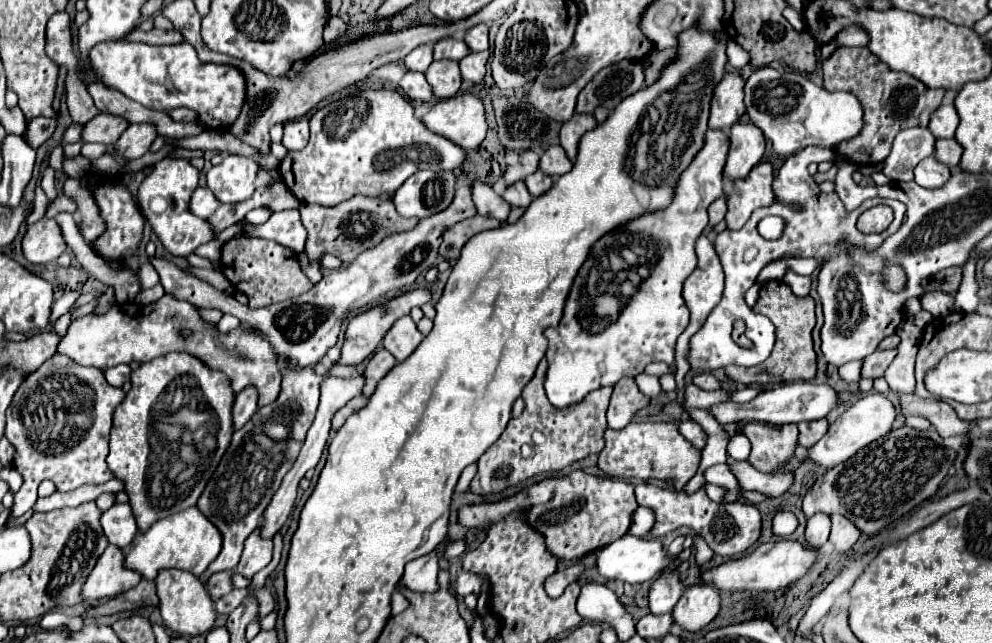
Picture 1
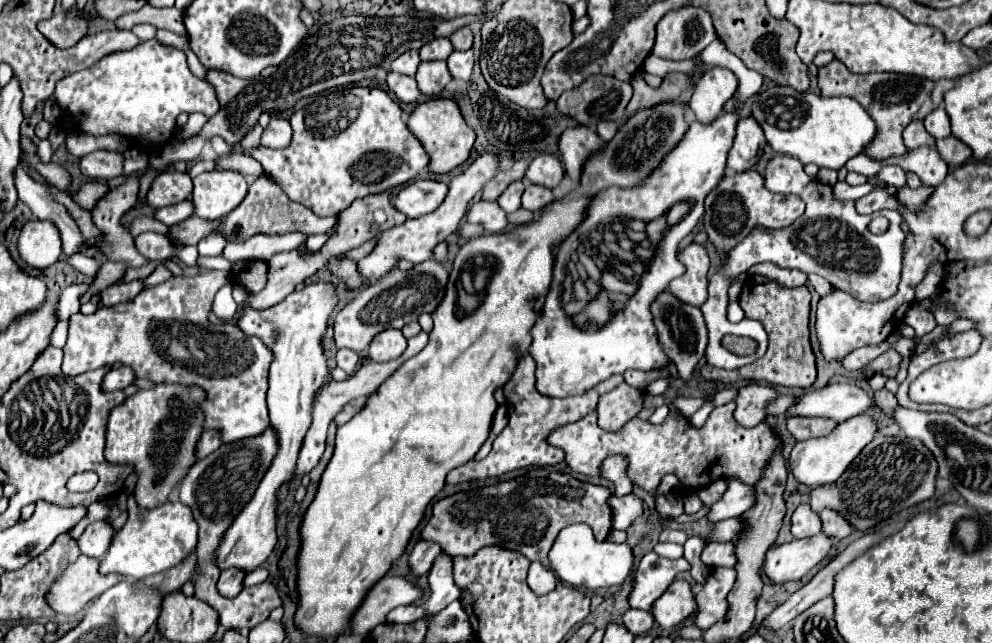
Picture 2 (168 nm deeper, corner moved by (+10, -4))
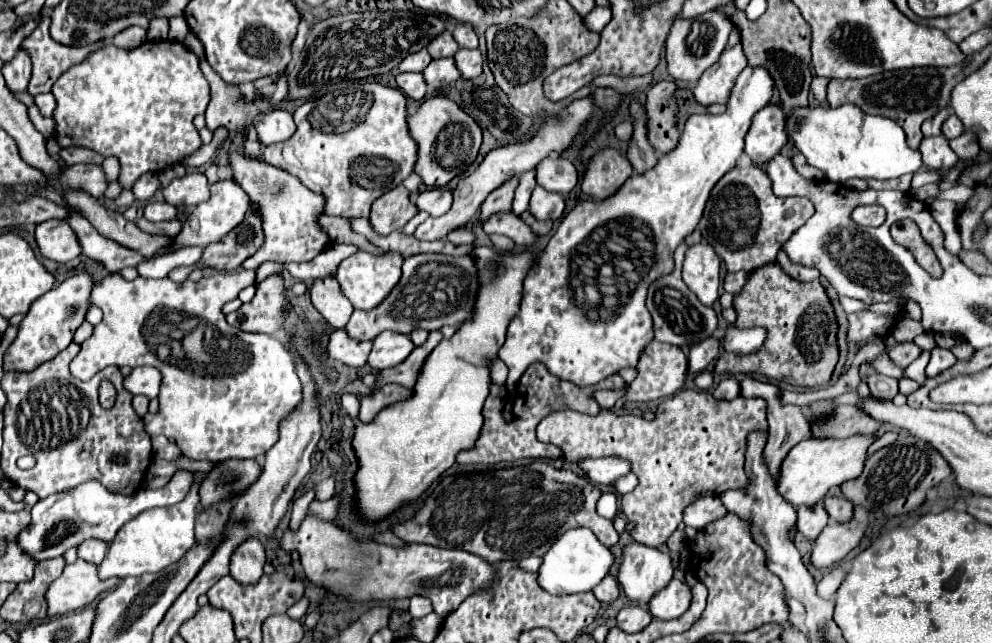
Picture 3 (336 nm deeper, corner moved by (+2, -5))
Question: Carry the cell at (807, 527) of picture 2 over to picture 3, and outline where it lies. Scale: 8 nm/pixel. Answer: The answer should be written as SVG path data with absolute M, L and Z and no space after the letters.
M818 502L816 506L800 506L798 508L796 528L808 540L814 540L824 530L826 524L828 524L828 512L826 512L826 508L824 508L822 502Z

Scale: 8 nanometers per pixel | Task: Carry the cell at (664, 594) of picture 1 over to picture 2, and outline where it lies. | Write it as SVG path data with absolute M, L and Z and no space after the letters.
M654 551L646 553L634 571L634 585L630 591L630 607L650 611L654 601L668 589L676 573L689 571L690 564L681 557L676 561L664 559Z

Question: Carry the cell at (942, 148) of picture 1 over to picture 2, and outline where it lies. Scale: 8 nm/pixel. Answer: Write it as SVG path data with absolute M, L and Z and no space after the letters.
M954 135L950 137L944 137L940 141L936 141L936 149L938 153L944 157L944 161L950 165L950 167L958 167L962 165L964 161L970 159L970 147L964 145L960 139L956 139Z

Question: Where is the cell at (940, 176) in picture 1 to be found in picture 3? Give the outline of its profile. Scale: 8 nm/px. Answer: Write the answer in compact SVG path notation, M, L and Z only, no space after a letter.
M944 136L924 138L920 144L920 152L922 152L922 164L936 172L946 172L958 164L958 156L952 152Z

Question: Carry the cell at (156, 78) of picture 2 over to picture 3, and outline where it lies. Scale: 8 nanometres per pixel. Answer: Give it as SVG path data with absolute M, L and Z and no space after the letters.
M142 42L138 48L124 50L108 44L92 52L82 64L72 66L64 72L52 94L56 98L56 140L62 148L66 146L86 146L102 156L120 158L120 184L132 188L136 178L144 172L160 172L170 164L182 162L184 156L190 156L202 146L192 118L204 114L210 102L210 86L200 70L198 58L180 42Z

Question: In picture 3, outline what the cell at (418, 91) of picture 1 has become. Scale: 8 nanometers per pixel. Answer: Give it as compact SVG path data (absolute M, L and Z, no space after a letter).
M398 74L398 88L412 100L422 100L426 94L426 82L422 74Z

